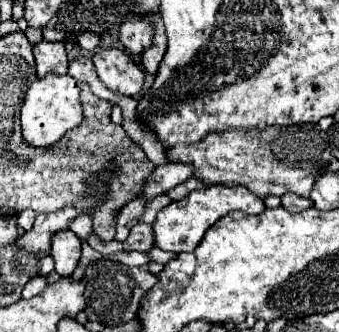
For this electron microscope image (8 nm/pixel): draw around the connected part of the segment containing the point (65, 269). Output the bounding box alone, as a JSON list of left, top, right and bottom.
[51,231,81,277]

